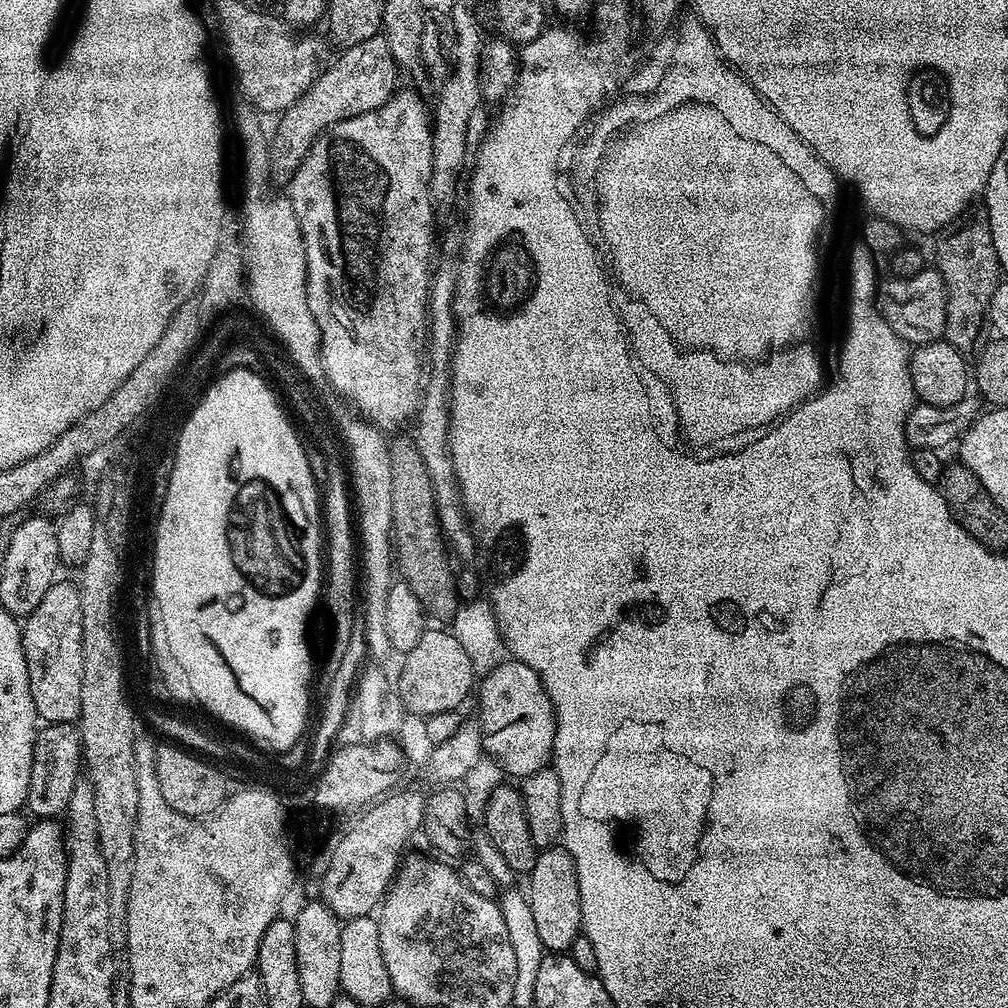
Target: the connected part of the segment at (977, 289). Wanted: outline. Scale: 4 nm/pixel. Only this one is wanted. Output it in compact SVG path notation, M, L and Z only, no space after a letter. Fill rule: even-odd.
M987 215L967 216L957 219L935 237L937 240L934 261L936 271L944 279L946 294L946 326L943 339L947 340L950 346L954 346L954 350L965 354L971 353L981 343L980 331L986 328L990 298L1002 276Z

